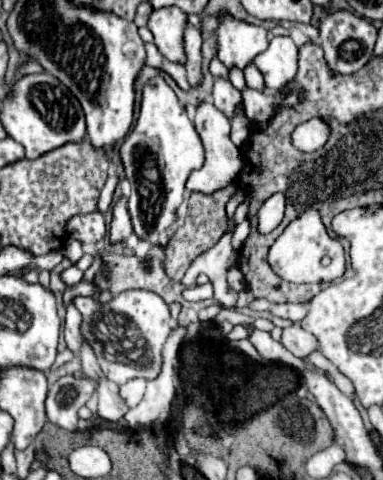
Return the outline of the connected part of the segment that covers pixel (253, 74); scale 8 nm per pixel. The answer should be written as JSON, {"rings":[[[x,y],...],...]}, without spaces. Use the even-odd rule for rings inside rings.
{"rings":[[[248,63],[244,67],[244,79],[246,79],[246,85],[248,87],[252,87],[256,91],[262,91],[264,89],[264,77],[262,77],[262,73],[252,63]]]}

